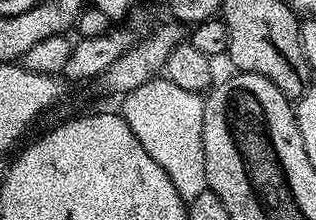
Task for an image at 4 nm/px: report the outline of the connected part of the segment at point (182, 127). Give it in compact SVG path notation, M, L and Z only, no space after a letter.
M155 77L136 89L125 92L120 114L127 125L136 133L140 145L148 149L148 157L172 177L172 185L176 185L176 193L184 201L200 197L208 188L206 185L206 166L204 165L204 141L202 126L204 125L203 96L197 92L180 89L172 85L165 77Z

